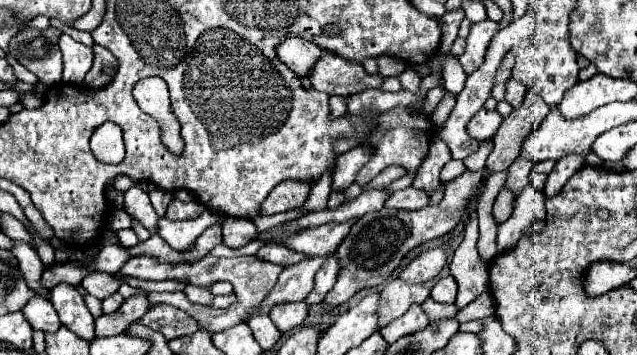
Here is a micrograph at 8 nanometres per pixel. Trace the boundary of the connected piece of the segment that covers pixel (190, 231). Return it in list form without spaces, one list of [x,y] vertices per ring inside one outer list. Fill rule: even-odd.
[[[205,209],[197,219],[191,219],[191,221],[169,221],[163,217],[157,221],[157,235],[162,237],[175,251],[181,251],[193,245],[193,241],[217,221],[223,221],[223,217],[209,209]]]

